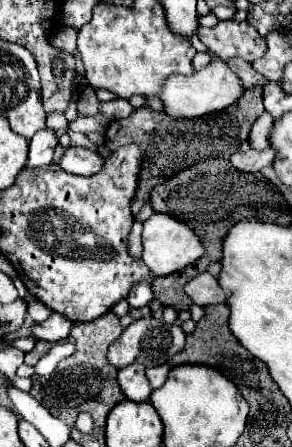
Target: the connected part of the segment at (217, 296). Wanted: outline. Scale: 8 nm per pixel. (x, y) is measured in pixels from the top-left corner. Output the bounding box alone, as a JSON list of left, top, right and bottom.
[186,272,226,306]

